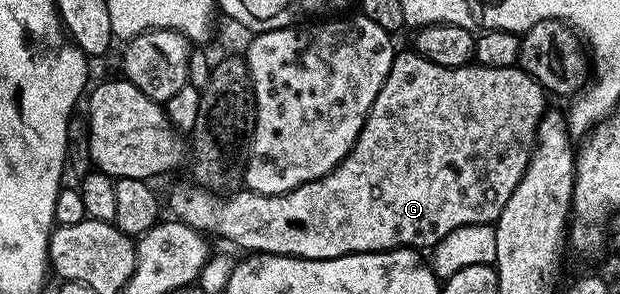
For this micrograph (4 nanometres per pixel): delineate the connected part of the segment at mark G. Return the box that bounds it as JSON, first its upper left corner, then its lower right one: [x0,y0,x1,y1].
[164,49,548,259]

